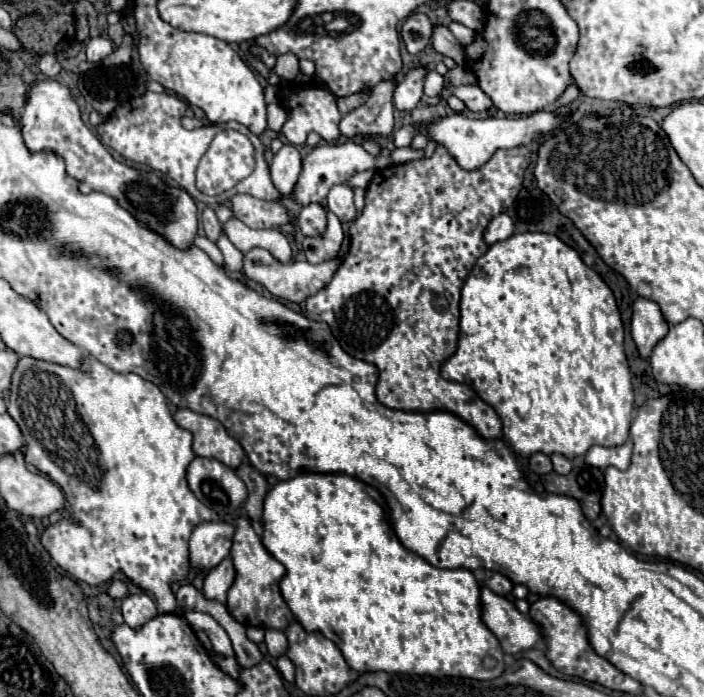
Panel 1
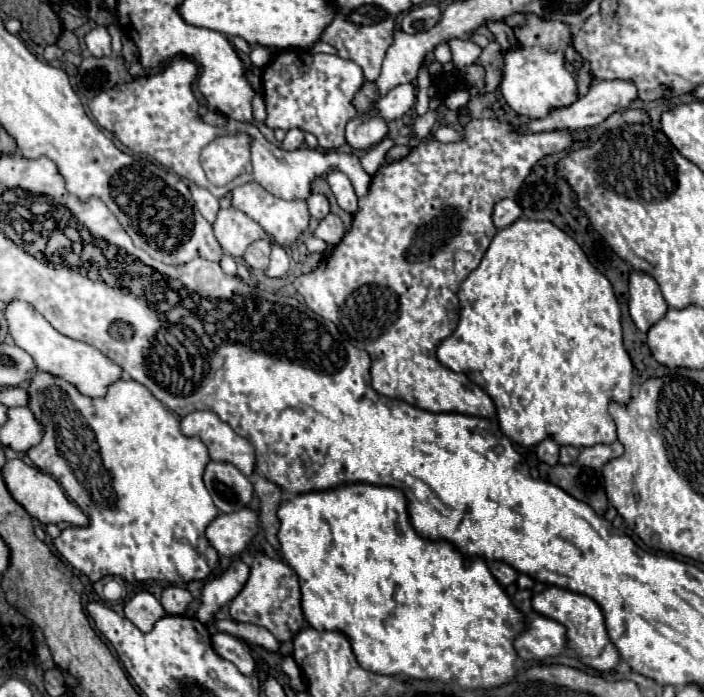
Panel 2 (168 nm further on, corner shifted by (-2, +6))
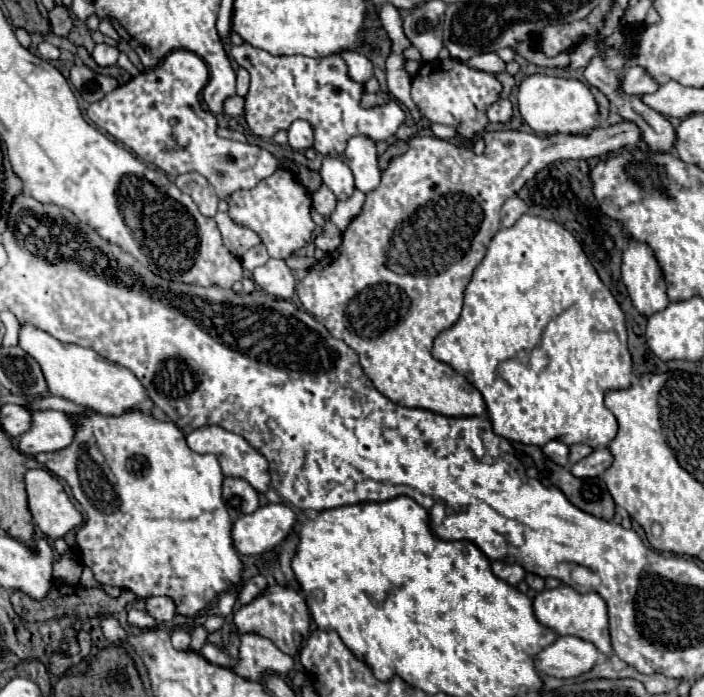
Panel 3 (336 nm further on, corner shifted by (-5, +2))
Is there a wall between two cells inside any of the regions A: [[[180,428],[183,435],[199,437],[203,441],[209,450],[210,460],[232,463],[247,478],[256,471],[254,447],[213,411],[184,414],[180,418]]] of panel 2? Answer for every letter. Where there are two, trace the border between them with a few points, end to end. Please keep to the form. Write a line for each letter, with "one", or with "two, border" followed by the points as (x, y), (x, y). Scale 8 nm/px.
A: one

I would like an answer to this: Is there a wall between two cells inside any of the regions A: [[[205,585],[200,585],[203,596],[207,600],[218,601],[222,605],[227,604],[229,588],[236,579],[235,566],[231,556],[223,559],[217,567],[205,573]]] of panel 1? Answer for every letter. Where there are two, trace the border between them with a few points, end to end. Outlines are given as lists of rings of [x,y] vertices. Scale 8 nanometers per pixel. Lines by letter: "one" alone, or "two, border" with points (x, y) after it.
A: one

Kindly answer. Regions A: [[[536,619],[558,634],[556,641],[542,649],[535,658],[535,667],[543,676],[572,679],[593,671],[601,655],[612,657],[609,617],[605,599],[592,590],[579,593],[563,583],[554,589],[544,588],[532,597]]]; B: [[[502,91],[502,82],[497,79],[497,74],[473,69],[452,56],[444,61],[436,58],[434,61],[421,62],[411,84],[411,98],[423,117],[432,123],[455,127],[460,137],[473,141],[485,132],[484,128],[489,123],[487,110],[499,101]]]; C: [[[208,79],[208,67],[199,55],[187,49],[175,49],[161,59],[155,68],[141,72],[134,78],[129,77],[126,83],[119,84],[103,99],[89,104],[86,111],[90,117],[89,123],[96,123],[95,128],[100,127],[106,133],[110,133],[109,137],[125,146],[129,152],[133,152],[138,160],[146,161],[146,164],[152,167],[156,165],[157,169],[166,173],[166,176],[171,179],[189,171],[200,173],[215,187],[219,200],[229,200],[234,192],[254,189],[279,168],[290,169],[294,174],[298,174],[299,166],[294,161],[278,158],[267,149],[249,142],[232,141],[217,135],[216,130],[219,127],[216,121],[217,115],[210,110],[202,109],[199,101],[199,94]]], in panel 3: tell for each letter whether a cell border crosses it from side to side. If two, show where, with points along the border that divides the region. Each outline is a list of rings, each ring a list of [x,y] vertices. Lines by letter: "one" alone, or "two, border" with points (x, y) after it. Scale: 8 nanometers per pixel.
A: two, border (559, 636), (572, 635), (588, 640), (600, 655)
B: one
C: one

